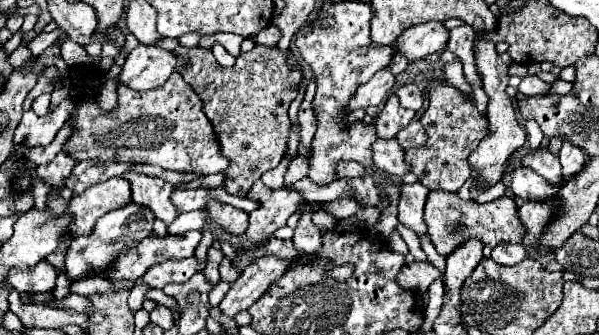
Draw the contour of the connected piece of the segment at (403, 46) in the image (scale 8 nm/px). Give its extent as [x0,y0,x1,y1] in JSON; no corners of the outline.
[398,21,448,61]

